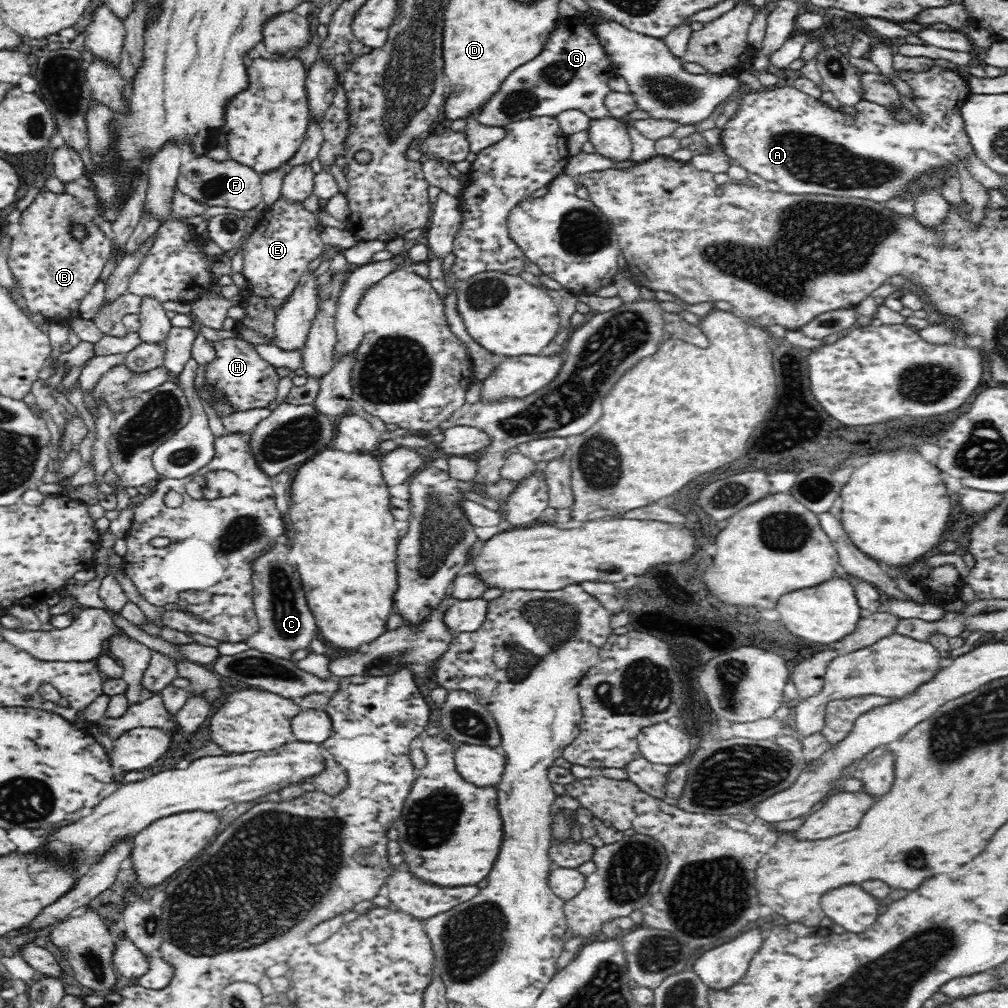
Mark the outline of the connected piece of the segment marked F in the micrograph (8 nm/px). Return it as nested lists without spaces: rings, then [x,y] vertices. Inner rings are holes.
[[[208,155],[196,156],[181,166],[177,190],[192,196],[208,207],[230,207],[242,211],[250,210],[262,198],[261,178],[254,168],[234,159],[215,160]]]

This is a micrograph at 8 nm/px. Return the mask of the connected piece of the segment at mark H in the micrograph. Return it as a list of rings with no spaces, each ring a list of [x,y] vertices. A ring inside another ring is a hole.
[[[226,338],[214,346],[217,355],[205,367],[205,376],[210,388],[222,391],[218,403],[232,403],[234,407],[238,407],[237,412],[248,408],[267,407],[269,404],[273,406],[280,399],[285,383],[276,373],[276,367],[262,359],[254,345],[242,338]]]

